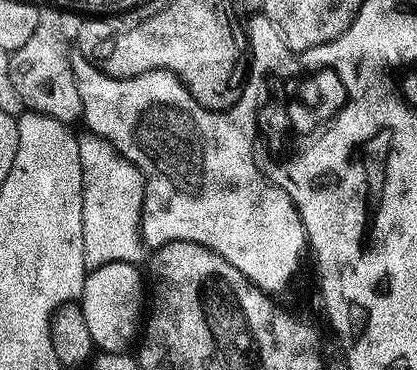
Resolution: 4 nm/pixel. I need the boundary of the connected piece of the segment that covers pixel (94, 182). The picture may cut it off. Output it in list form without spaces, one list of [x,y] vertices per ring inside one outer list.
[[[84,135],[79,138],[80,142],[80,158],[82,159],[82,183],[84,190],[82,191],[82,239],[84,240],[84,264],[89,270],[94,270],[100,265],[108,263],[118,263],[119,261],[139,262],[139,257],[146,253],[140,239],[140,212],[142,211],[142,203],[144,202],[144,176],[140,174],[136,166],[130,164],[127,159],[119,153],[109,141],[103,141],[100,137]]]

